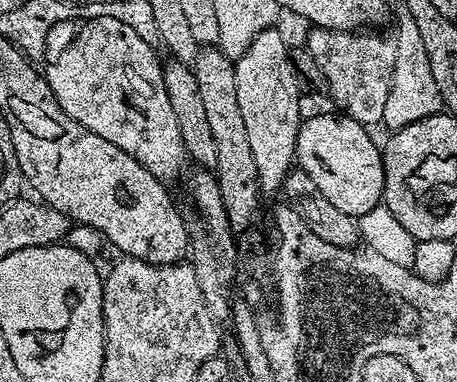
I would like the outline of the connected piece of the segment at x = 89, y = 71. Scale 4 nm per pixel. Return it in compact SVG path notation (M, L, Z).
M99 16L93 20L83 21L77 28L80 29L77 30L76 37L57 54L56 61L48 69L43 69L42 72L44 79L47 80L50 90L54 94L54 98L58 102L58 106L62 106L62 110L66 110L66 114L70 114L70 118L74 118L74 122L78 122L82 126L86 126L86 130L98 134L98 138L106 138L106 142L114 142L114 146L118 146L118 150L126 150L126 154L130 154L142 166L146 166L146 170L150 170L150 174L154 174L154 178L171 182L179 174L184 160L186 161L186 153L184 151L182 130L178 126L178 118L174 116L174 106L170 104L170 94L166 90L164 64L162 60L156 57L157 49L153 45L148 44L142 38L142 34L138 34L138 30L134 30L134 26L130 26L118 18Z

